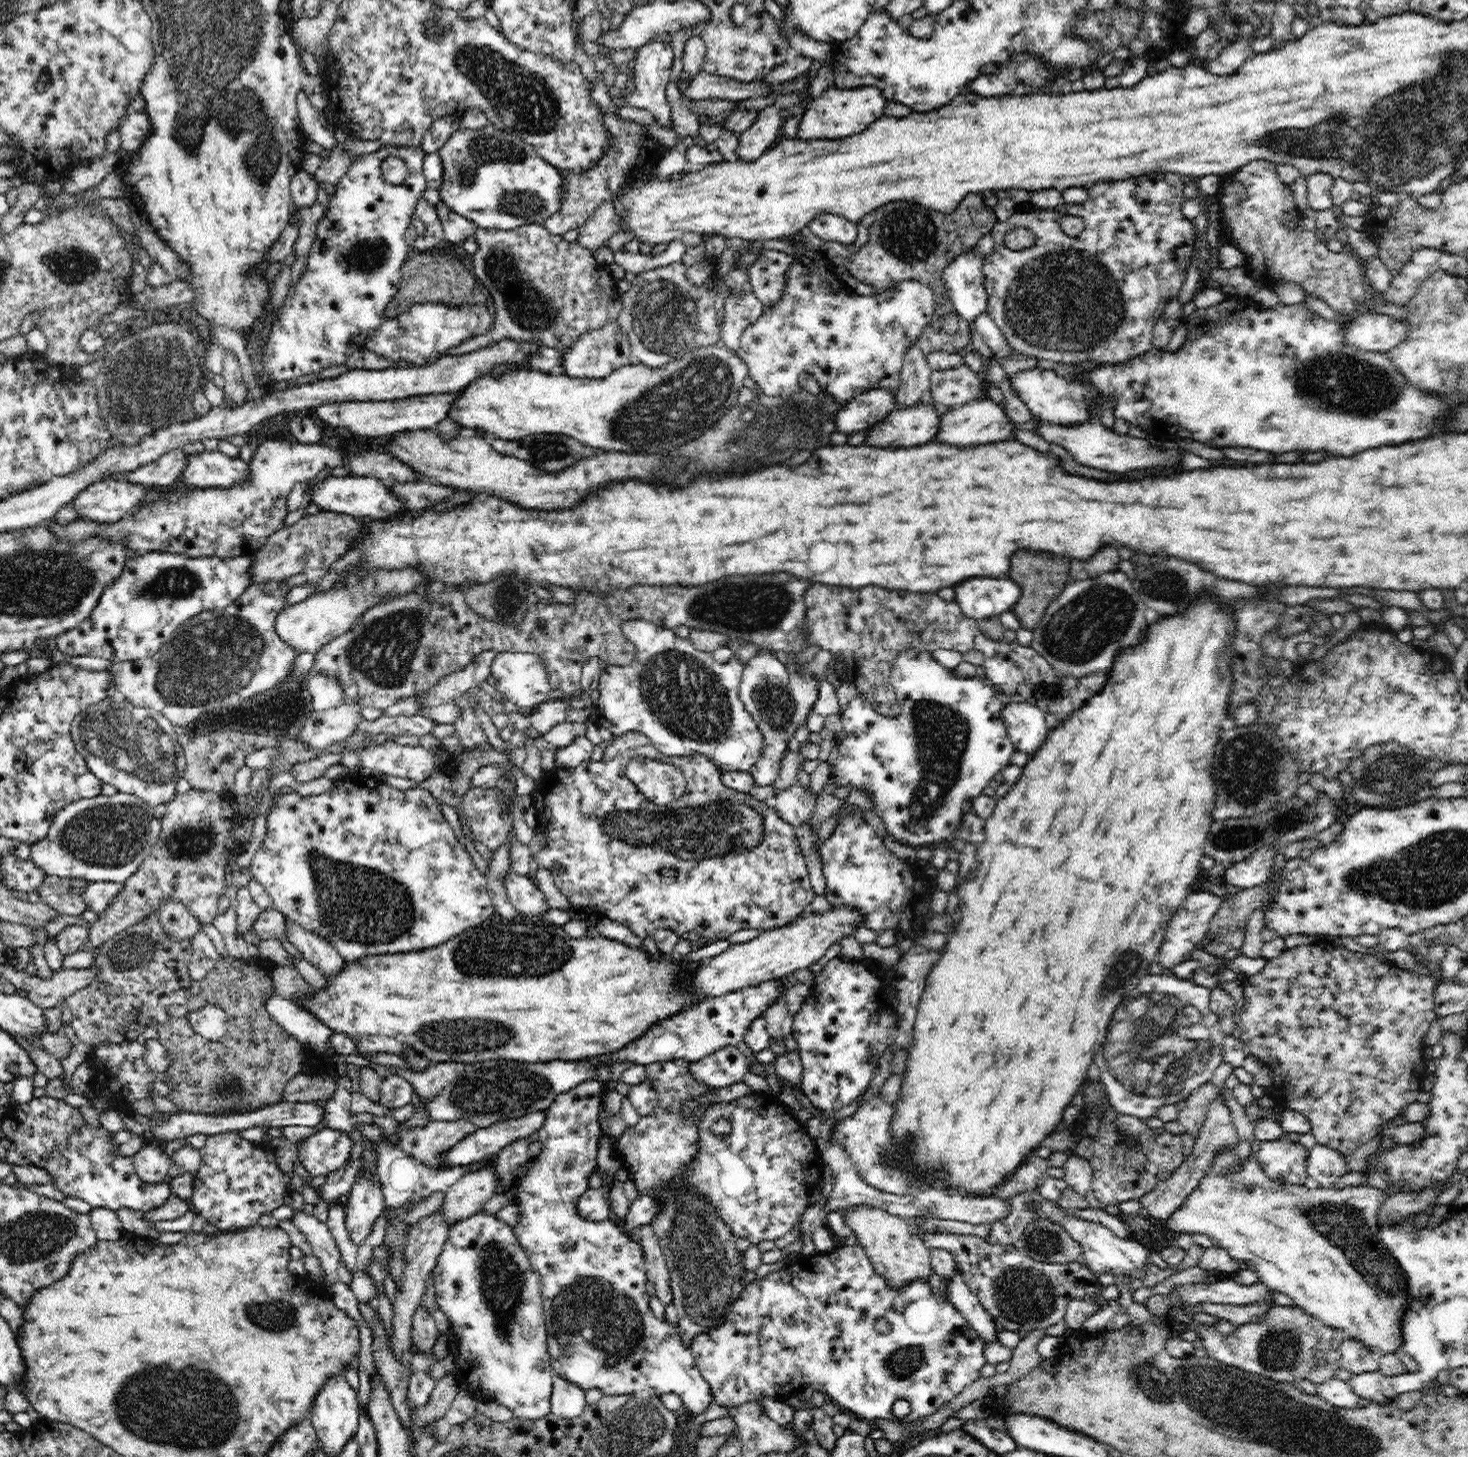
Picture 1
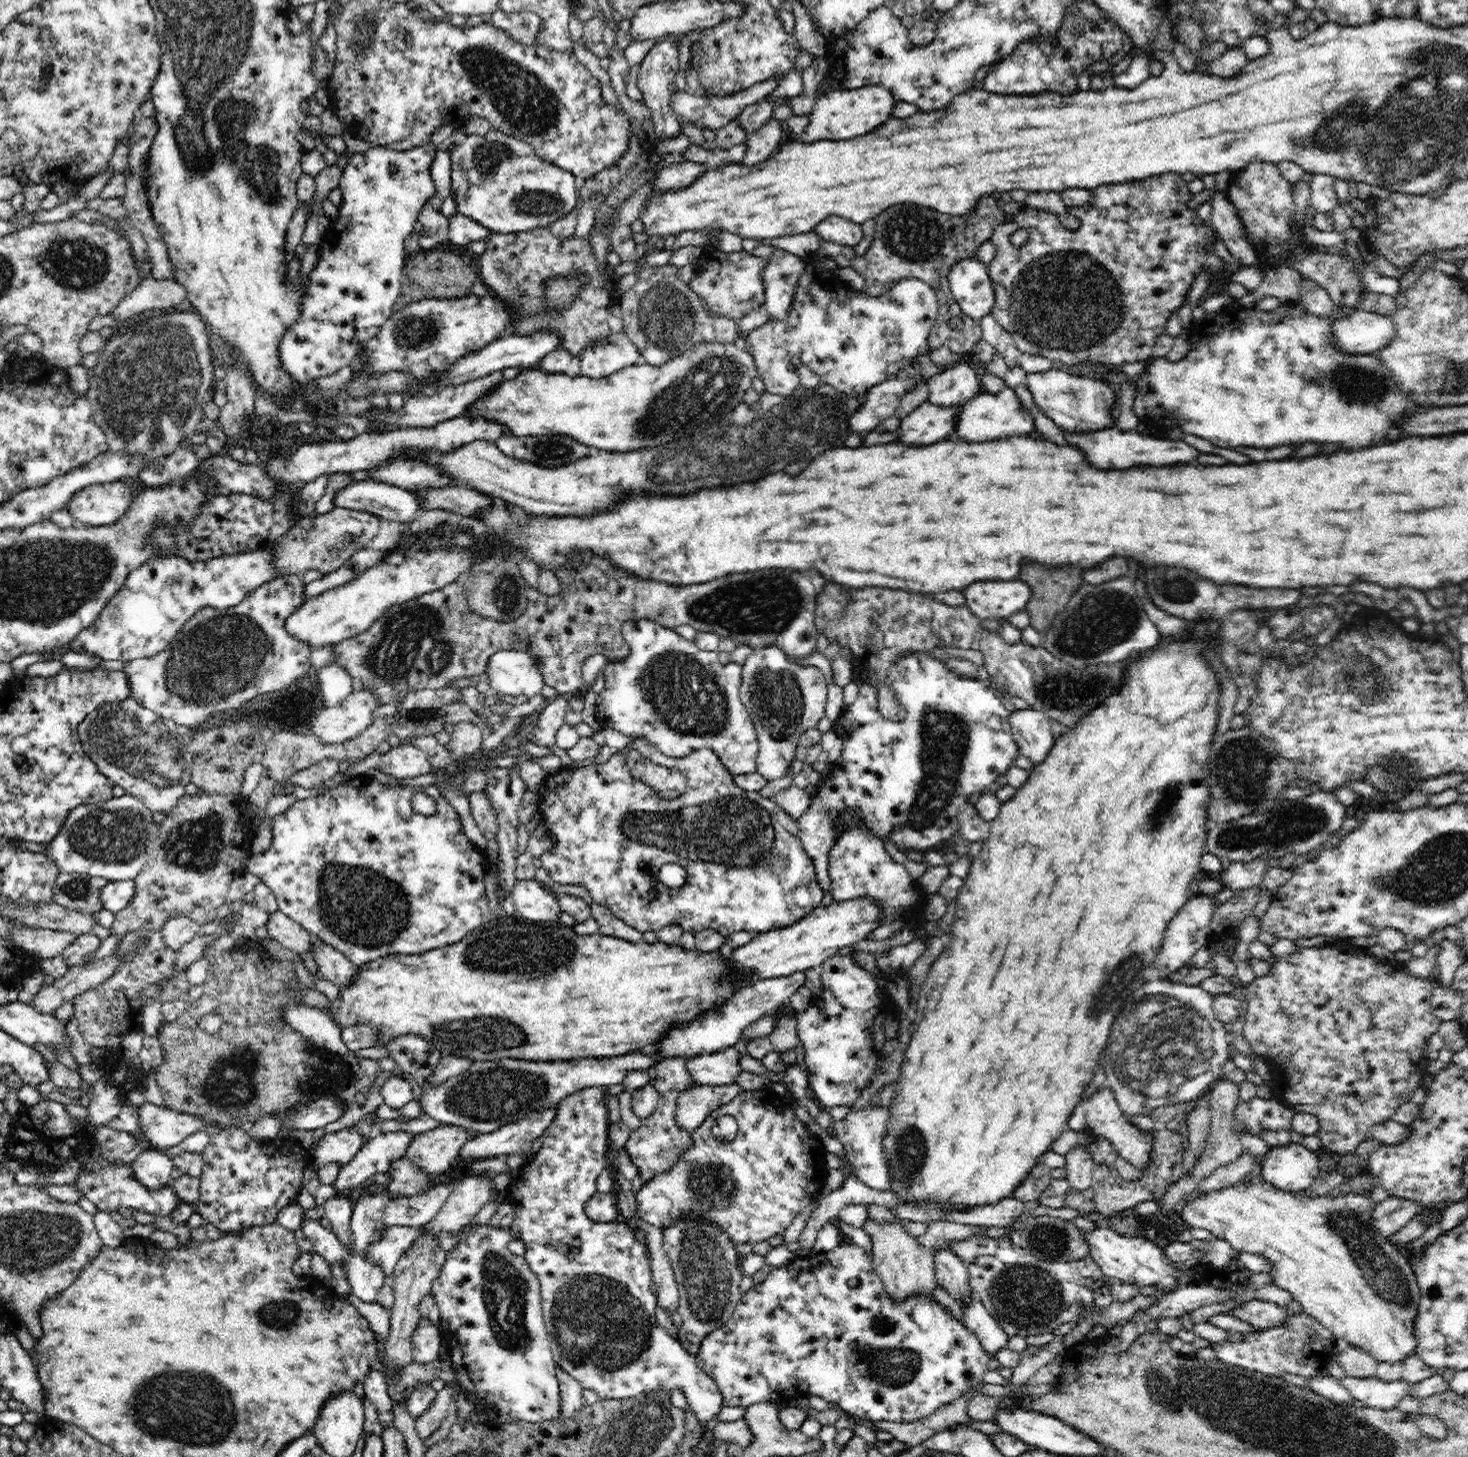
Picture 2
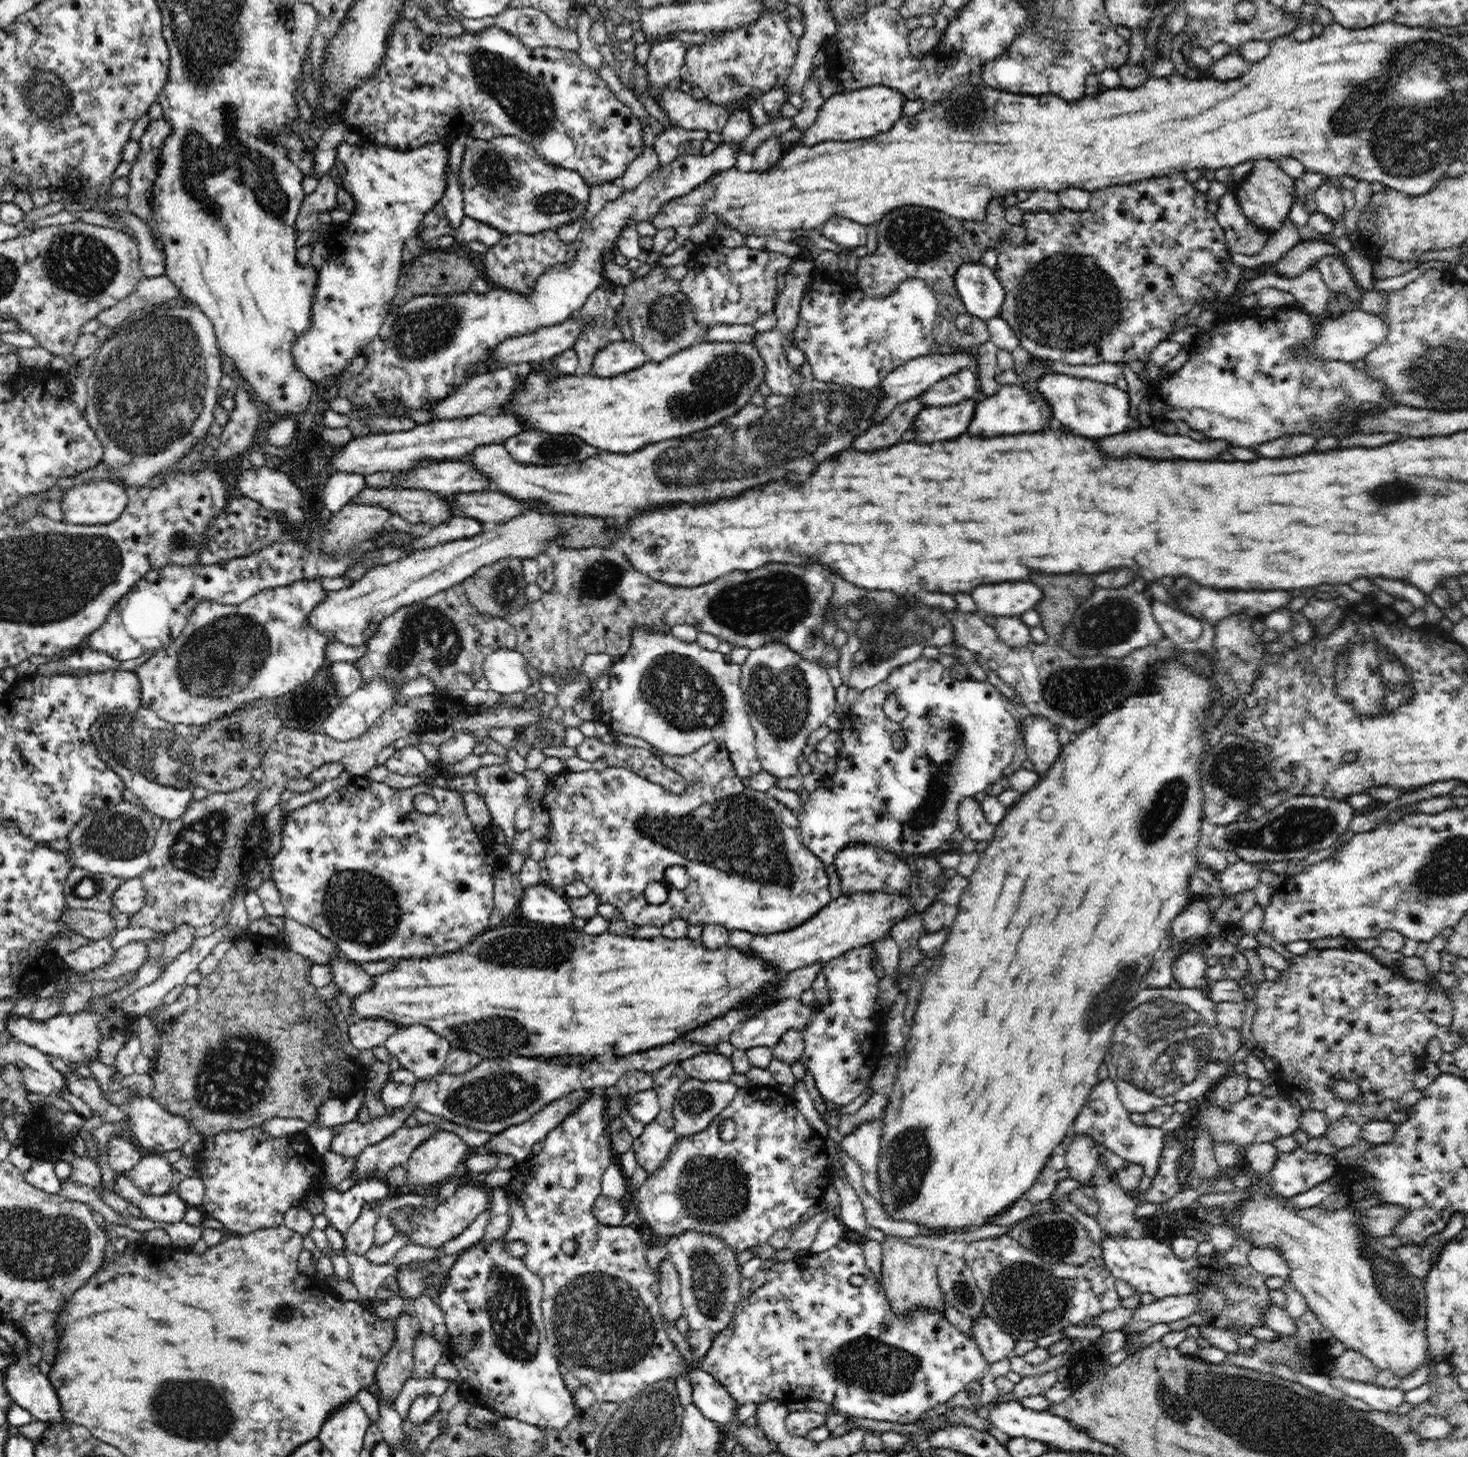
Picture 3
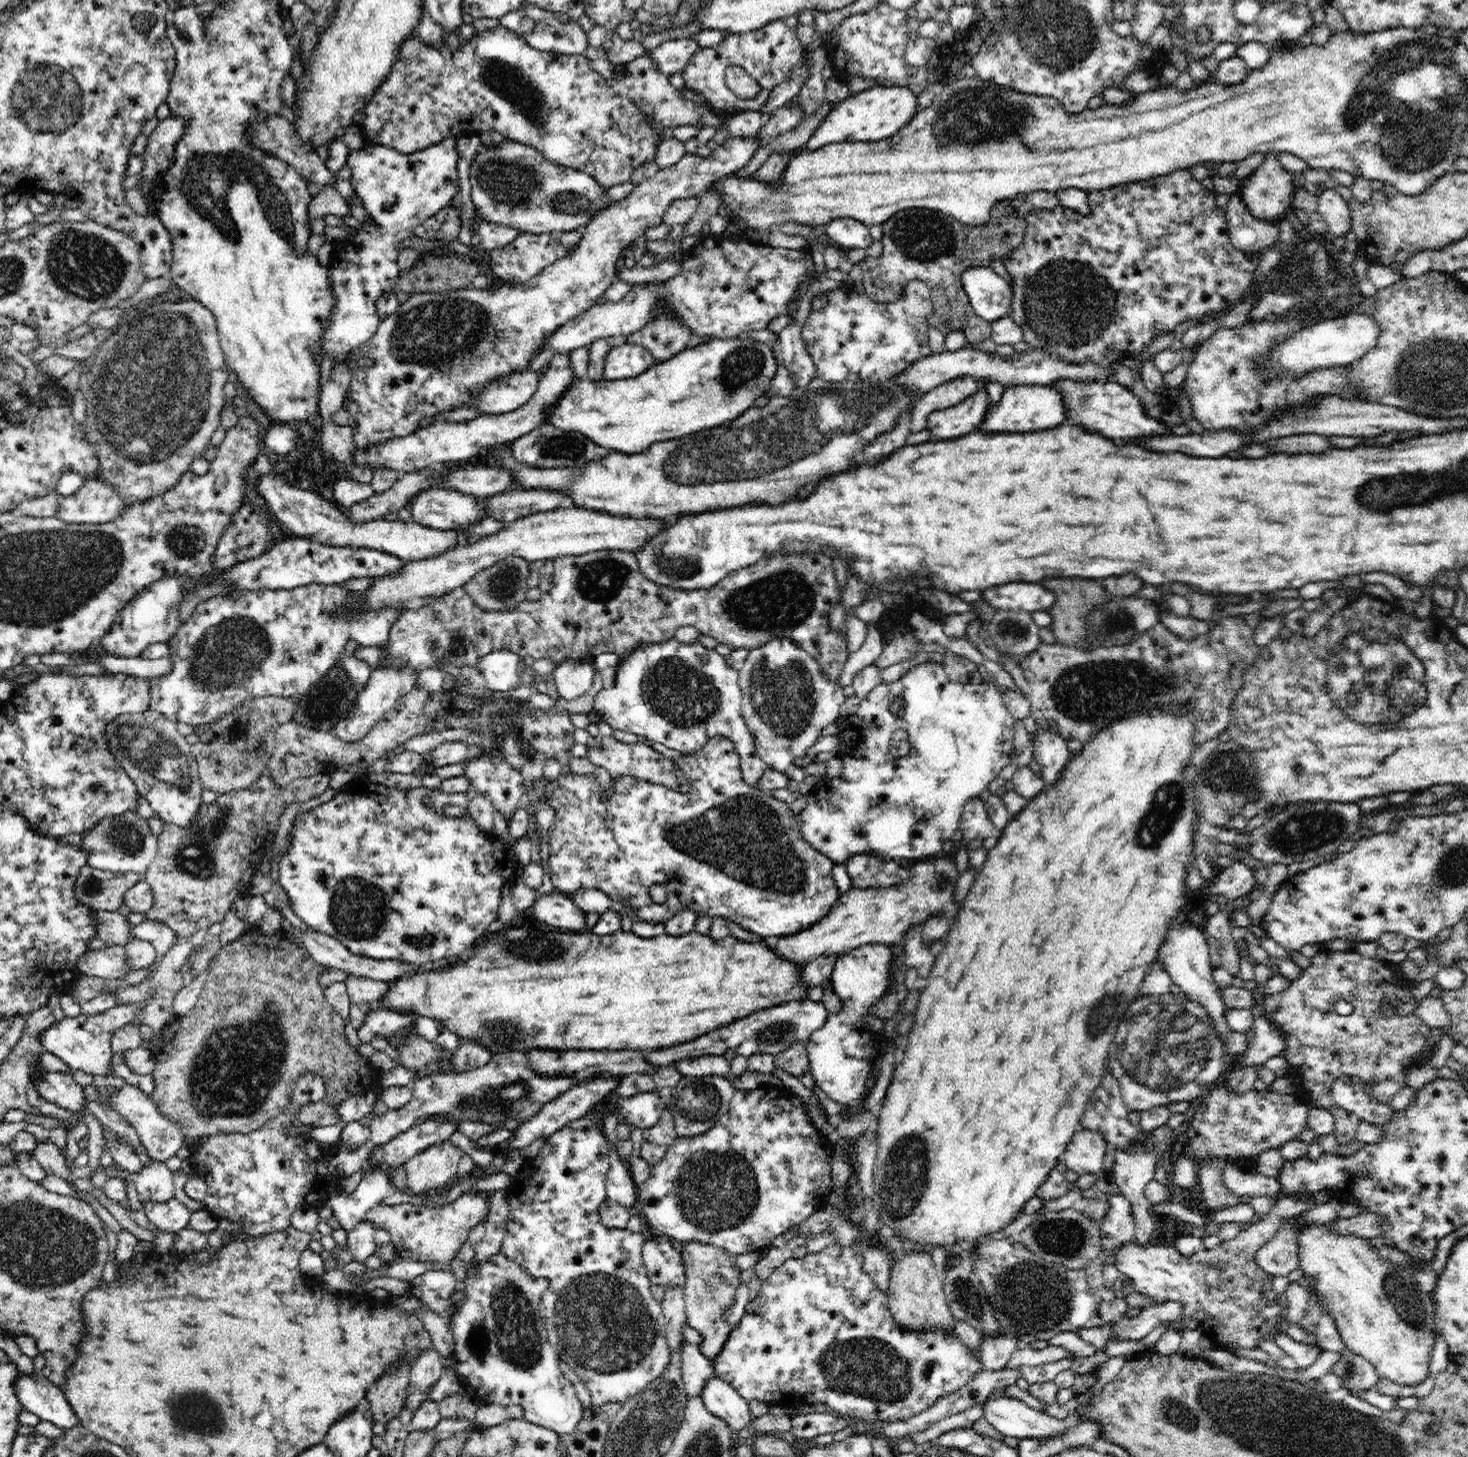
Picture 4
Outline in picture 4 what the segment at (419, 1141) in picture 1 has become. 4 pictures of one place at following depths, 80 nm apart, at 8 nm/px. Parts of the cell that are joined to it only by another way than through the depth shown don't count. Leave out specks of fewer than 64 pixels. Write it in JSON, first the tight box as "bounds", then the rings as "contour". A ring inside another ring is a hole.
{"bounds":[402,1139,465,1194],"contour":[[[448,1139],[442,1144],[420,1152],[402,1164],[406,1169],[406,1185],[409,1194],[426,1193],[444,1188],[458,1174],[460,1158],[465,1153],[453,1146]]]}

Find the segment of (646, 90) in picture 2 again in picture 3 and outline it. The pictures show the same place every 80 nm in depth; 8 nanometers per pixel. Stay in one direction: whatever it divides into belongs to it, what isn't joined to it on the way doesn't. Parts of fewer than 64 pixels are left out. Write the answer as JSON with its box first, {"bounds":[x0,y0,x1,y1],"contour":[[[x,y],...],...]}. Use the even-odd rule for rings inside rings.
{"bounds":[645,39,708,165],"contour":[[[666,39],[651,48],[645,68],[647,80],[651,81],[651,92],[656,97],[670,80],[681,76],[680,69],[689,46],[690,44],[676,39]],[[671,122],[668,128],[664,128],[655,136],[653,148],[660,158],[660,163],[665,165],[674,162],[681,145],[694,138],[703,142],[708,139],[708,132],[706,130],[688,130]]]}

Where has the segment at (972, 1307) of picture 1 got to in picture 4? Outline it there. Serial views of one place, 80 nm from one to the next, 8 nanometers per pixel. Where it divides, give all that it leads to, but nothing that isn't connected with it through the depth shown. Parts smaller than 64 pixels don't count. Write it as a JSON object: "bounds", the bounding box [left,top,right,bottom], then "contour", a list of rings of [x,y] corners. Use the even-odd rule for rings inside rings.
{"bounds":[978,1333,1020,1370],"contour":[[[988,1333],[982,1335],[978,1355],[984,1370],[1004,1369],[1012,1353],[1020,1344],[1017,1339],[1004,1333],[1001,1335],[990,1335]]]}

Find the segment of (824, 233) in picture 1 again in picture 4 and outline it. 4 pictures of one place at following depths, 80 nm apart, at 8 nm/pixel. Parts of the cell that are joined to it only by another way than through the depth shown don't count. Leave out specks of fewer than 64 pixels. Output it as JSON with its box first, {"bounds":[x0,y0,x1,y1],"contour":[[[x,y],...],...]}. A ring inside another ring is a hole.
{"bounds":[824,217,873,249],"contour":[[[851,217],[832,220],[824,226],[830,242],[835,246],[844,246],[847,249],[866,249],[873,239],[868,231],[869,226],[862,224]]]}

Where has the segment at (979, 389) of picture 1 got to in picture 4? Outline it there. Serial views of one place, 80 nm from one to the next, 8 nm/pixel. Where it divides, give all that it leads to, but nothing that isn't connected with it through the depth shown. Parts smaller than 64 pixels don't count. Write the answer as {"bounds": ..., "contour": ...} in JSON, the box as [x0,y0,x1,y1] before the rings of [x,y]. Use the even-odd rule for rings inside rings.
{"bounds":[911,376,981,432],"contour":[[[961,376],[923,393],[912,408],[911,432],[920,432],[928,428],[928,413],[958,405],[965,398],[976,394],[981,381],[972,376]]]}

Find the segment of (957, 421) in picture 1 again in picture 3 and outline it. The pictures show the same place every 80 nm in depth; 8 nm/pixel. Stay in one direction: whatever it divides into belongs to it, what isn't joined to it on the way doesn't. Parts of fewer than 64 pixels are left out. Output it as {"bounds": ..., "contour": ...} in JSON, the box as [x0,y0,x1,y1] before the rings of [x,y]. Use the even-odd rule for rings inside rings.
{"bounds":[966,385,1055,437],"contour":[[[1002,385],[992,396],[980,395],[980,399],[978,398],[978,402],[974,407],[972,422],[970,422],[966,433],[970,436],[996,437],[1020,434],[1020,432],[1038,432],[1050,427],[1051,423],[1055,422],[1055,417],[1052,416],[1051,404],[1047,403],[1047,397],[1043,396],[1042,392],[1036,394],[1034,388],[1031,391],[1034,391],[1034,394],[1028,393],[1028,391],[1017,385]]]}

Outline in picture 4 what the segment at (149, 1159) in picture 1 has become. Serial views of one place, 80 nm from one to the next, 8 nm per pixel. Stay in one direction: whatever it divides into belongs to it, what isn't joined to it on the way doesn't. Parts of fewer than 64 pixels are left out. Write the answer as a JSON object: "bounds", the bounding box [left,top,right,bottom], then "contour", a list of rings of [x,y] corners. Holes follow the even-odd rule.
{"bounds":[111,1160,174,1202],"contour":[[[152,1160],[138,1174],[130,1174],[124,1170],[113,1170],[111,1174],[122,1181],[132,1181],[139,1196],[145,1201],[164,1202],[174,1197],[173,1173],[163,1162]]]}

